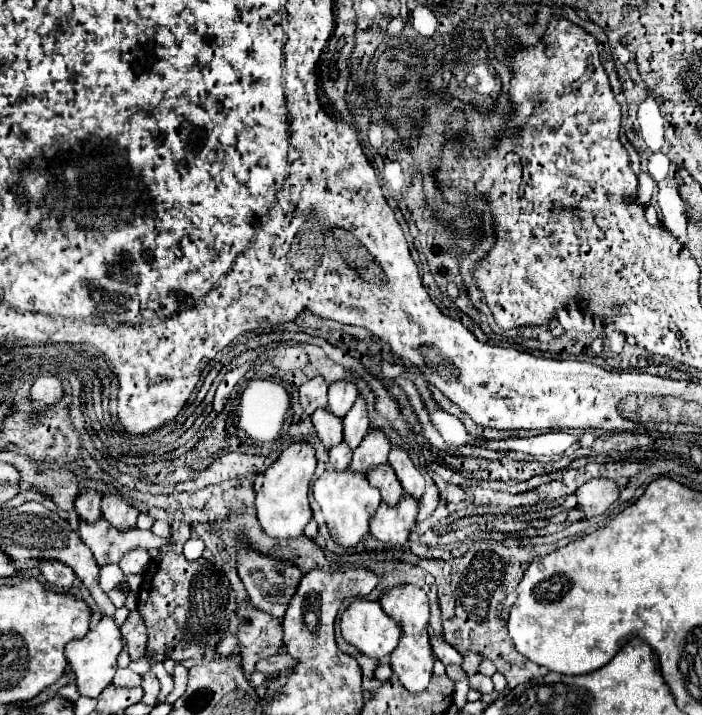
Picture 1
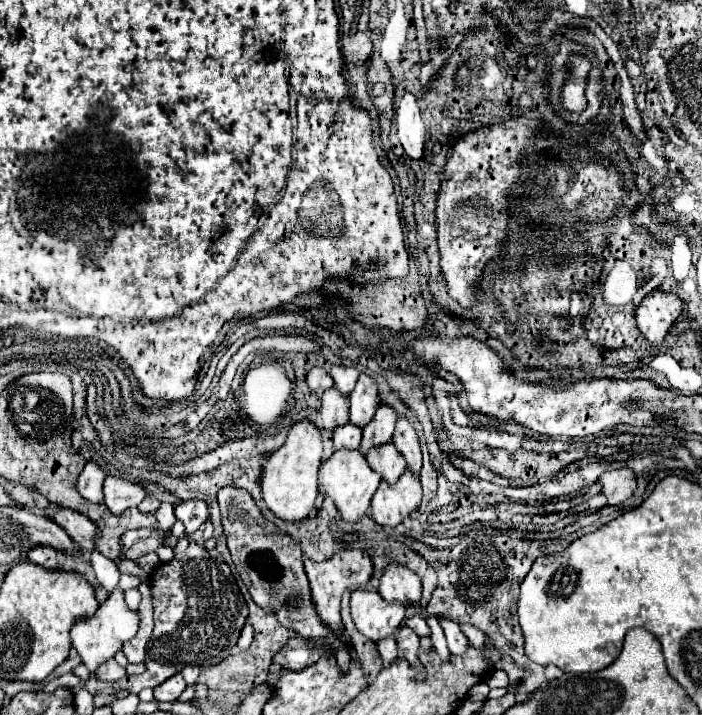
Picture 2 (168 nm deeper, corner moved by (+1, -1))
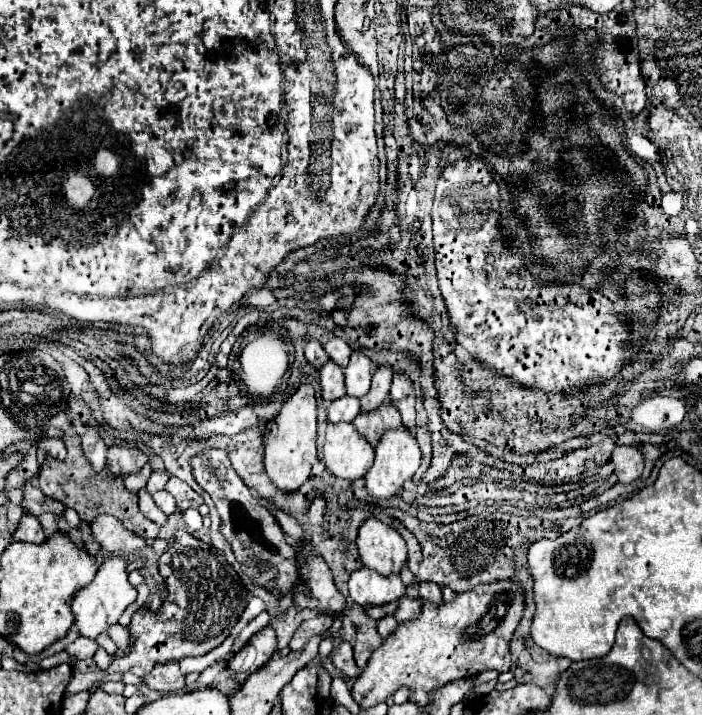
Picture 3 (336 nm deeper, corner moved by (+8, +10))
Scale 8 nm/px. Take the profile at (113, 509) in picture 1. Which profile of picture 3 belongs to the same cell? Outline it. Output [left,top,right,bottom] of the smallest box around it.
[106,446,148,478]

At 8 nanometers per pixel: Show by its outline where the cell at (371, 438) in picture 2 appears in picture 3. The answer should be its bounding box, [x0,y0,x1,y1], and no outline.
[360,366,394,412]

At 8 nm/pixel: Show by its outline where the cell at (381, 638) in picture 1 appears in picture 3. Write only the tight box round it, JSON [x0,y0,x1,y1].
[348,566,406,606]

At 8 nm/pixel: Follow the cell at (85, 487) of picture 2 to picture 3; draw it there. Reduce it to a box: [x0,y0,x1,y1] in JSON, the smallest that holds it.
[82,424,106,474]

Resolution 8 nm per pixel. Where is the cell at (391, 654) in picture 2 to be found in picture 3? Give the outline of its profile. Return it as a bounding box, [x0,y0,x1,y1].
[376,616,398,638]

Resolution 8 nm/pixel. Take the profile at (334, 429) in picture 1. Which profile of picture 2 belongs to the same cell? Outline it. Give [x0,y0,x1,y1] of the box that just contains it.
[321,387,349,431]

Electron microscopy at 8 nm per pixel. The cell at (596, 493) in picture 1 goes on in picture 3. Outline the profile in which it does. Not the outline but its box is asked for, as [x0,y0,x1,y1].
[610,446,644,484]

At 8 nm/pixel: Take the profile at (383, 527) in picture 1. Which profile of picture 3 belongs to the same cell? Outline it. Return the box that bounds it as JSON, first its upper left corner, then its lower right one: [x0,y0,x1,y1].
[364,426,420,500]

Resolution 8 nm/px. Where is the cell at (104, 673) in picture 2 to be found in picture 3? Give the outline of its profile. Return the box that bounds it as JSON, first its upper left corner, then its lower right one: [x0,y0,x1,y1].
[66,638,98,660]

